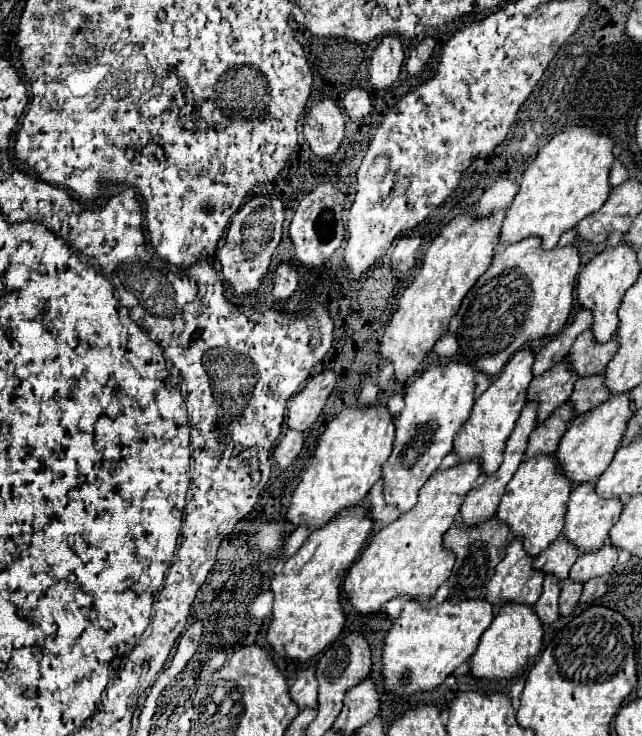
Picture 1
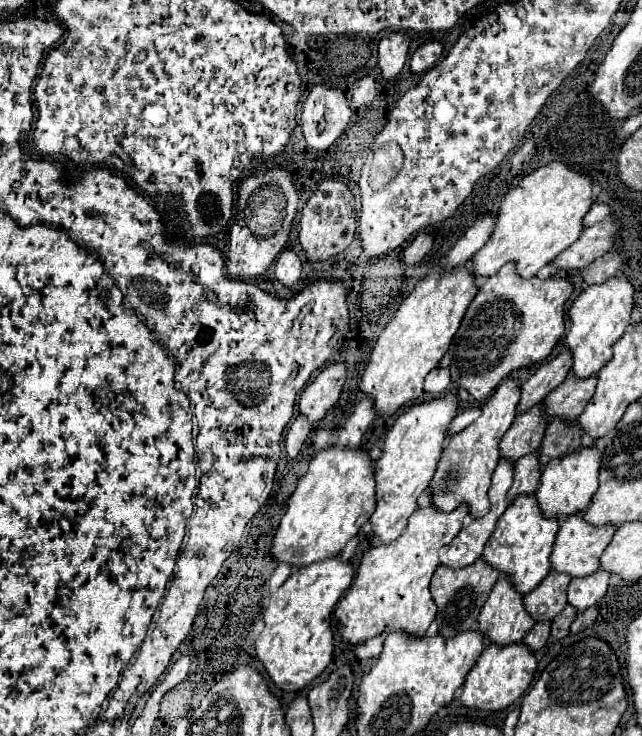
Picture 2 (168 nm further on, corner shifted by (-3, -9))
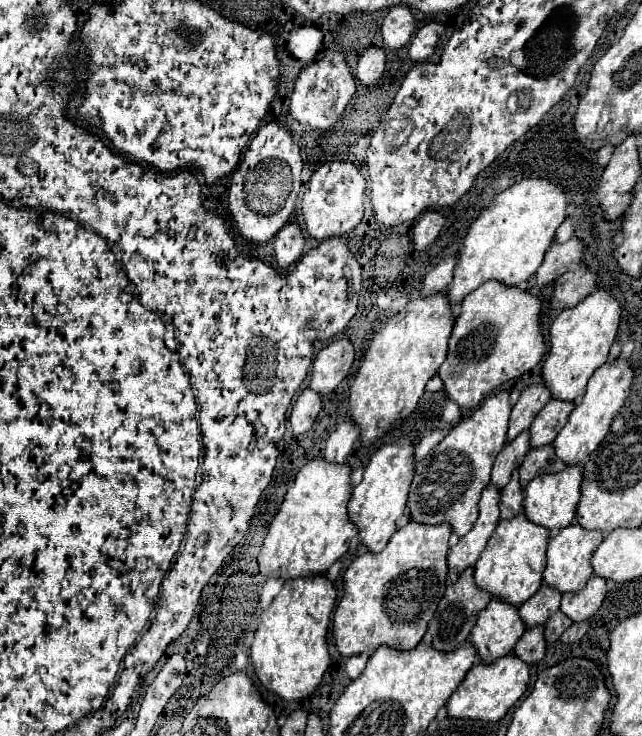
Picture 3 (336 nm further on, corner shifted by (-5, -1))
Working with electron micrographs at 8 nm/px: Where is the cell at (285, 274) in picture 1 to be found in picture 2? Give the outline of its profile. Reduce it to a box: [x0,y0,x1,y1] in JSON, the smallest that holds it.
[275,251,301,289]

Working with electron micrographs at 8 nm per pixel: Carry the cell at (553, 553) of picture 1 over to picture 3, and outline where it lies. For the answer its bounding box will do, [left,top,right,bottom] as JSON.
[519,587,563,629]

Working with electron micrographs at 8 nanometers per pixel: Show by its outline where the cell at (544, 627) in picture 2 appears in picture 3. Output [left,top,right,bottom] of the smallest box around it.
[513,627,545,665]

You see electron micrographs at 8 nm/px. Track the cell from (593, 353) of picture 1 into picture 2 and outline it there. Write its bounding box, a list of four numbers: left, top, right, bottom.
[543,369,597,421]

